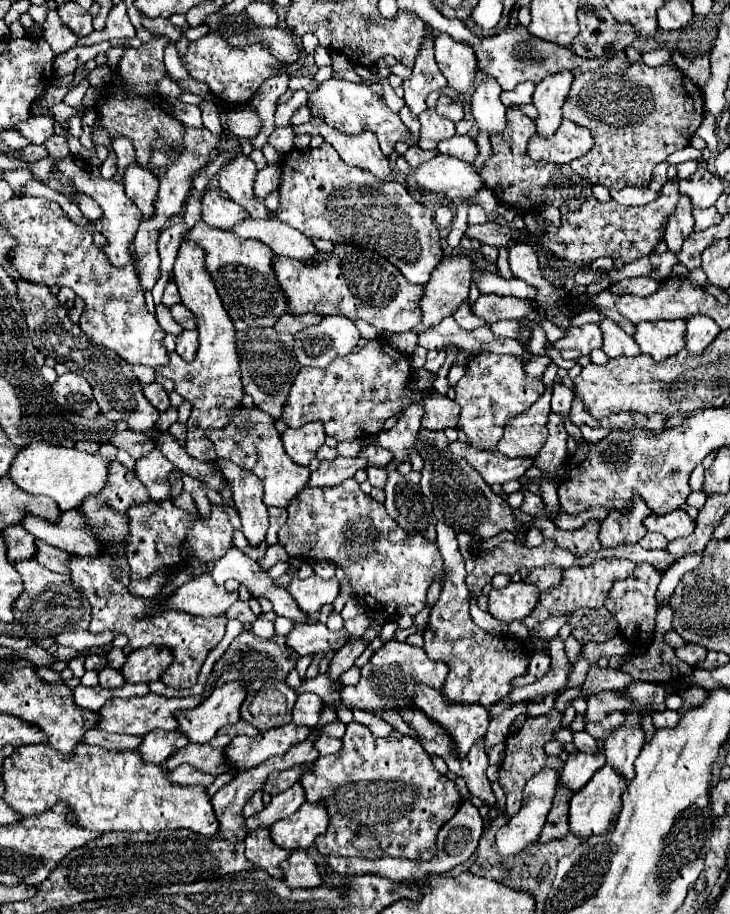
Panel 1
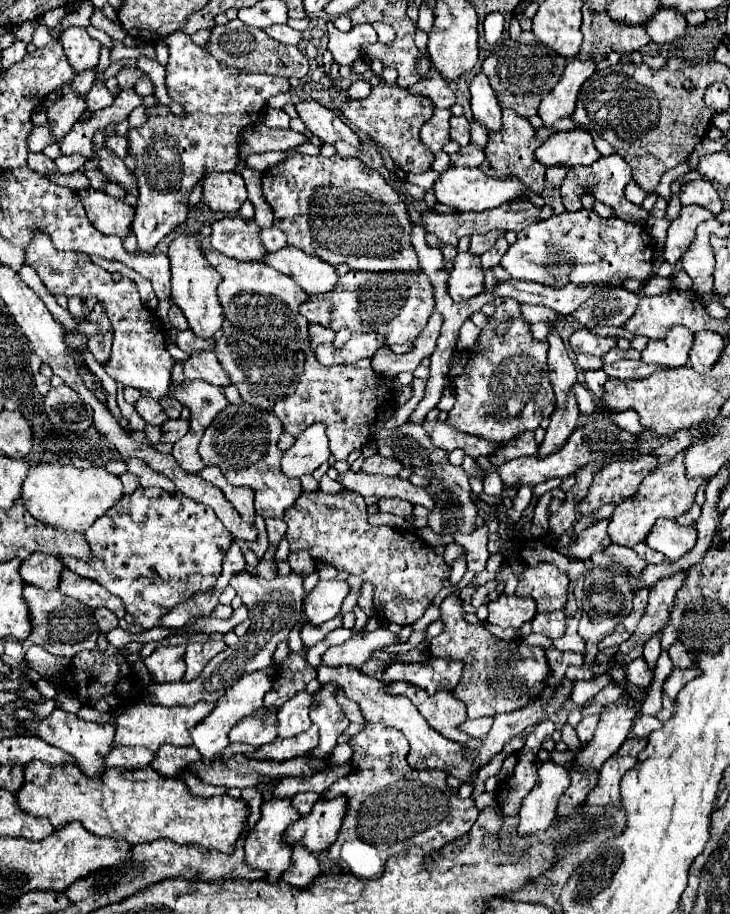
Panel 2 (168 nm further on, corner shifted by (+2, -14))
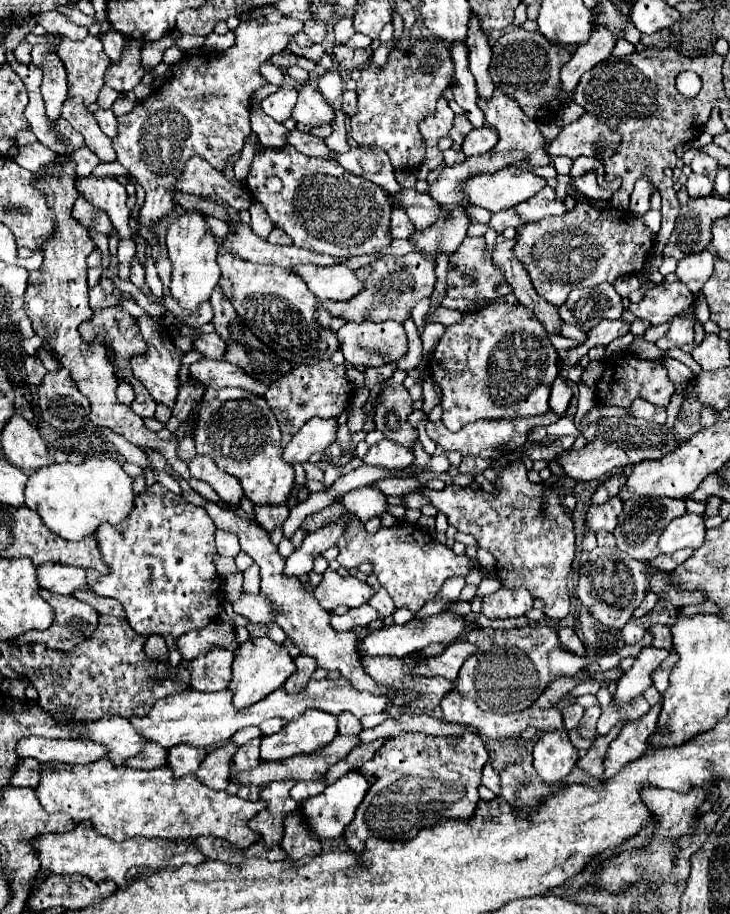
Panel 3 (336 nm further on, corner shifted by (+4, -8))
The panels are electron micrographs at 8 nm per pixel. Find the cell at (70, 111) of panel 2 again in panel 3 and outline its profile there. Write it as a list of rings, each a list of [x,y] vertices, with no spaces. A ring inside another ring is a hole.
[[[87,35],[83,41],[63,39],[57,47],[57,55],[67,69],[69,97],[81,97],[85,105],[95,103],[99,89],[103,87],[105,69],[111,65],[101,39],[93,35]]]

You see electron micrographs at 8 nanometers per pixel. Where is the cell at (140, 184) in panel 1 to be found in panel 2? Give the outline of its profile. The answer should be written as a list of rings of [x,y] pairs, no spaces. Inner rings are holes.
[[[97,147],[95,153],[99,155],[101,159],[101,171],[107,179],[111,179],[111,183],[117,183],[125,189],[125,193],[137,197],[139,191],[137,191],[137,183],[135,183],[135,173],[127,169],[127,165],[117,159],[115,155],[111,155],[111,151],[107,151],[107,147]]]

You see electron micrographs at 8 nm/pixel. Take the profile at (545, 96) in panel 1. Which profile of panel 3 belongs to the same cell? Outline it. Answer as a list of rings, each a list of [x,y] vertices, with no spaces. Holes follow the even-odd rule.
[[[597,25],[593,35],[589,37],[589,41],[579,45],[575,49],[571,61],[563,65],[563,69],[561,69],[561,87],[565,91],[573,91],[585,71],[589,71],[597,63],[611,57],[615,41],[617,39],[613,37],[613,33],[609,33],[609,29]]]

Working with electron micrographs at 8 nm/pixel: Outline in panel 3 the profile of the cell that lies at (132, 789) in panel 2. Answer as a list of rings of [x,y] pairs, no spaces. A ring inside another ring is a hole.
[[[101,759],[89,765],[57,765],[55,769],[49,769],[49,765],[43,765],[41,769],[41,783],[35,789],[41,805],[47,813],[65,811],[75,821],[91,821],[95,831],[113,839],[113,841],[125,841],[131,837],[161,837],[161,839],[173,839],[173,841],[185,841],[195,839],[201,835],[221,837],[235,845],[237,849],[247,849],[255,841],[259,841],[259,835],[249,829],[249,819],[255,817],[261,809],[265,809],[263,801],[247,801],[237,795],[229,795],[227,791],[215,791],[199,783],[195,775],[185,777],[173,777],[173,771],[169,767],[153,769],[153,771],[139,771],[129,769],[125,765],[117,767],[109,759]]]

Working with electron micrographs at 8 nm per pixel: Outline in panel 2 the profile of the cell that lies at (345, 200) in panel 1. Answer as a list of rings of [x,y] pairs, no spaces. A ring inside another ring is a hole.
[[[295,153],[291,157],[287,157],[283,163],[271,167],[269,171],[265,171],[263,175],[263,195],[267,199],[267,203],[273,207],[275,213],[275,227],[279,227],[285,235],[287,235],[287,243],[303,249],[307,255],[317,255],[319,259],[327,261],[329,265],[337,265],[337,263],[345,263],[351,269],[363,269],[363,271],[407,271],[409,275],[419,275],[421,267],[419,267],[419,259],[415,255],[415,247],[411,243],[411,219],[409,219],[409,211],[405,207],[405,201],[399,197],[399,193],[371,167],[363,165],[359,159],[341,159],[339,155],[333,155],[329,159],[317,155],[317,157],[309,157],[309,155],[301,155]]]

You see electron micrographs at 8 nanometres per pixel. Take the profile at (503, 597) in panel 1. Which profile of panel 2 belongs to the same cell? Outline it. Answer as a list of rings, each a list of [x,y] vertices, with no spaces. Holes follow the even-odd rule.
[[[499,595],[497,601],[487,603],[489,617],[487,621],[491,625],[499,625],[503,629],[519,629],[523,623],[531,621],[537,613],[535,601],[531,597],[507,597]]]

